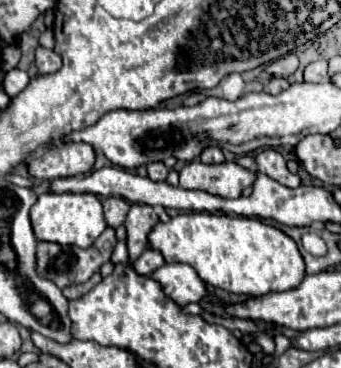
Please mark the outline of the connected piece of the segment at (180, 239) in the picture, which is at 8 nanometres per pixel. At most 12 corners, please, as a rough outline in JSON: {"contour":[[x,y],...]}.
{"contour":[[207,212],[147,238],[205,284],[259,296],[305,278],[297,244],[259,218]]}

